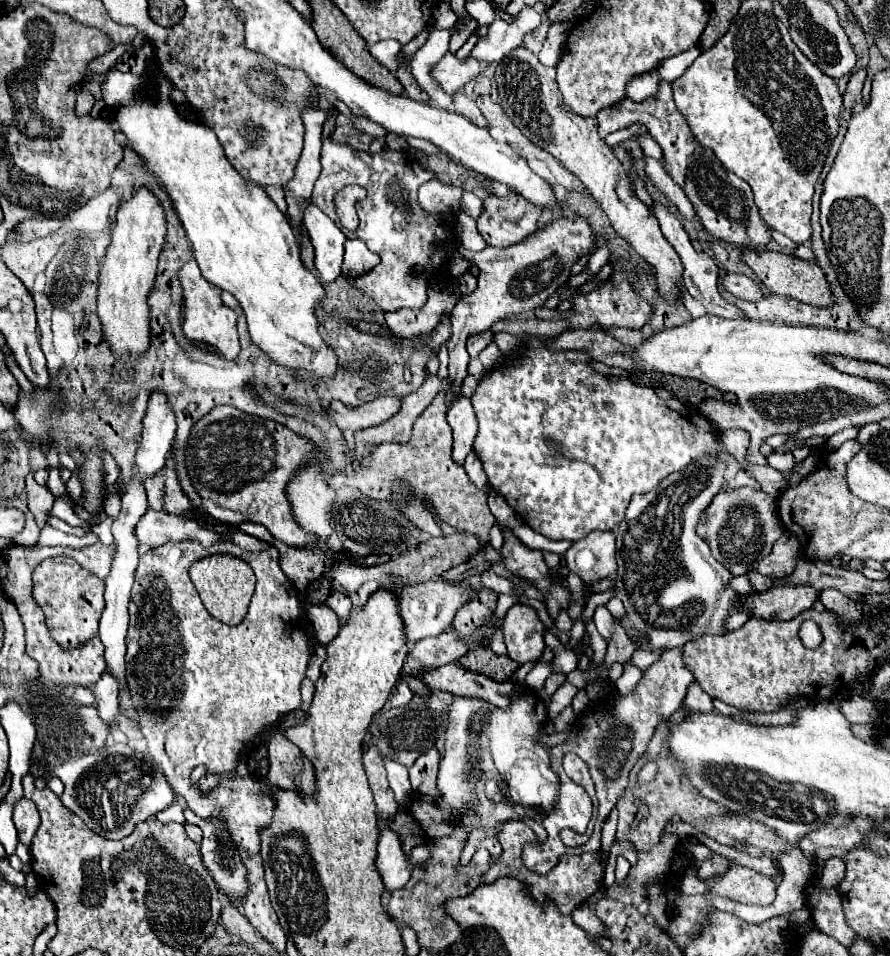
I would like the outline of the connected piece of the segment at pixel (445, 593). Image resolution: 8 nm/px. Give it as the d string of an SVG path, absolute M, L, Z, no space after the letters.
M432 579L432 581L426 581L426 583L418 583L418 585L410 585L408 589L406 587L400 587L398 589L398 599L400 601L400 611L402 611L402 619L404 619L404 625L406 625L406 635L408 635L408 641L420 641L420 639L426 639L426 637L438 637L440 633L444 633L452 621L454 621L454 615L460 607L464 607L464 603L468 603L472 599L472 595L476 595L478 591L472 589L472 587L466 587L466 585L454 585L450 581L444 581L444 579Z

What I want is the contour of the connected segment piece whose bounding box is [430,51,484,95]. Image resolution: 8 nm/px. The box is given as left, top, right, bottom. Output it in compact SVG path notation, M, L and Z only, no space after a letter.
M450 51L440 59L440 63L436 63L432 67L432 79L446 91L446 93L454 93L458 89L462 89L468 81L472 81L480 71L484 69L482 63L476 63L476 59L468 57L466 61L460 61L456 55L452 55Z

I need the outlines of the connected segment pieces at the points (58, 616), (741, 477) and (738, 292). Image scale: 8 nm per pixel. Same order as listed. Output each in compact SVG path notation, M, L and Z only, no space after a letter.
M66 555L44 559L32 571L32 581L32 597L44 611L46 627L52 639L56 639L62 649L74 649L88 643L92 637L98 637L98 621L104 609L104 581Z
M740 471L734 479L730 479L730 481L728 481L728 485L726 485L726 487L728 487L728 489L730 489L730 487L732 487L732 489L736 489L736 487L744 487L744 485L760 487L760 485L758 485L758 483L756 483L756 481L746 473L746 471Z
M728 273L726 277L722 277L720 283L726 291L730 291L732 295L736 295L738 299L744 299L744 301L758 301L764 297L760 287L743 274Z

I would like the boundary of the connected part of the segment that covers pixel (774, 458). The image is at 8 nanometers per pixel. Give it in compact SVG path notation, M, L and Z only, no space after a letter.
M780 451L770 453L770 455L766 457L766 461L768 461L770 467L774 467L776 471L780 471L780 473L784 473L784 475L786 475L788 471L792 471L792 467L796 465L796 459L794 459L792 453L780 453Z

